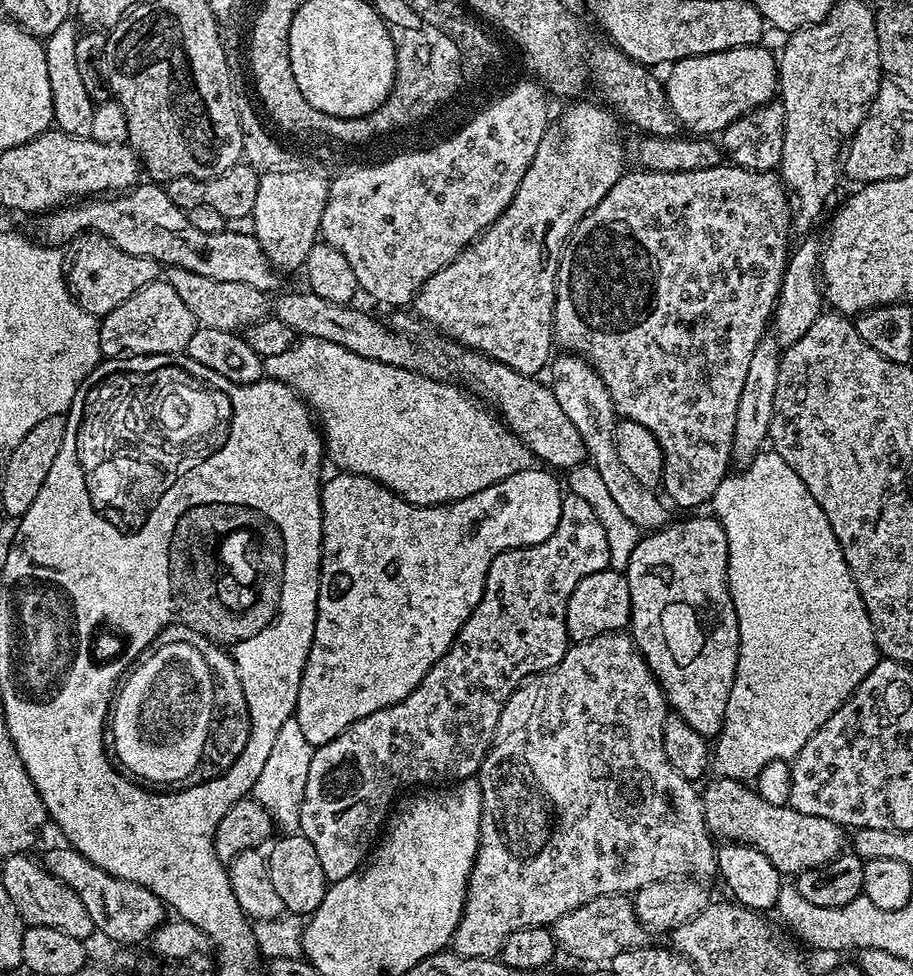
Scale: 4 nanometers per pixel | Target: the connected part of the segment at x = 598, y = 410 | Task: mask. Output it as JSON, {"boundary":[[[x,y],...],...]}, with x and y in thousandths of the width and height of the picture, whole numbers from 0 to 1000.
{"boundary":[[[616,361],[604,368],[601,383],[600,393],[611,411],[611,416],[616,417],[616,422],[624,428],[624,432],[636,445],[640,455],[646,459],[669,456],[677,426],[666,397],[659,391],[658,385],[645,375],[644,370],[628,362]]]}

